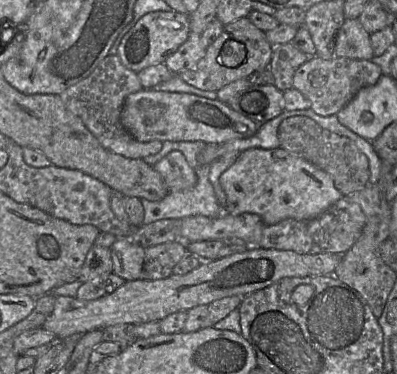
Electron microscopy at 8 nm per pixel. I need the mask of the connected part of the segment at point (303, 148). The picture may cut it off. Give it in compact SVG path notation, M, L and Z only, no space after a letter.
M292 116L279 125L280 147L307 160L327 172L342 195L364 189L369 184L370 168L367 156L348 137L321 127L306 116Z

